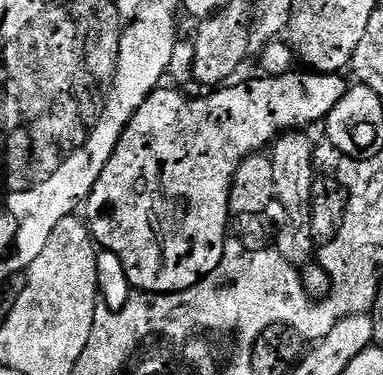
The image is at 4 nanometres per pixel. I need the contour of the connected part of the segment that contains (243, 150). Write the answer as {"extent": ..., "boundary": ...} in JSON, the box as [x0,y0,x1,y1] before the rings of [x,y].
{"extent":[84,71,348,294],"boundary":[[[291,71],[283,77],[269,77],[258,75],[255,81],[246,81],[243,85],[227,84],[225,87],[215,88],[207,97],[198,97],[195,101],[189,101],[182,93],[177,93],[174,89],[159,87],[150,93],[140,103],[140,107],[130,116],[130,121],[126,124],[126,130],[118,137],[118,145],[114,148],[114,153],[108,159],[104,171],[98,177],[93,191],[84,202],[86,208],[85,224],[90,230],[91,237],[105,252],[116,255],[116,259],[124,267],[128,275],[131,286],[135,290],[144,293],[167,294],[172,289],[185,289],[189,281],[200,276],[214,275],[219,272],[224,258],[228,253],[228,240],[226,241],[226,224],[231,224],[230,198],[232,196],[230,188],[238,175],[240,163],[246,157],[255,156],[259,152],[258,145],[269,146],[271,142],[283,133],[291,130],[309,130],[309,125],[325,122],[326,117],[344,99],[348,88],[348,82],[342,73],[315,73],[313,71],[302,71],[298,73]]]}

